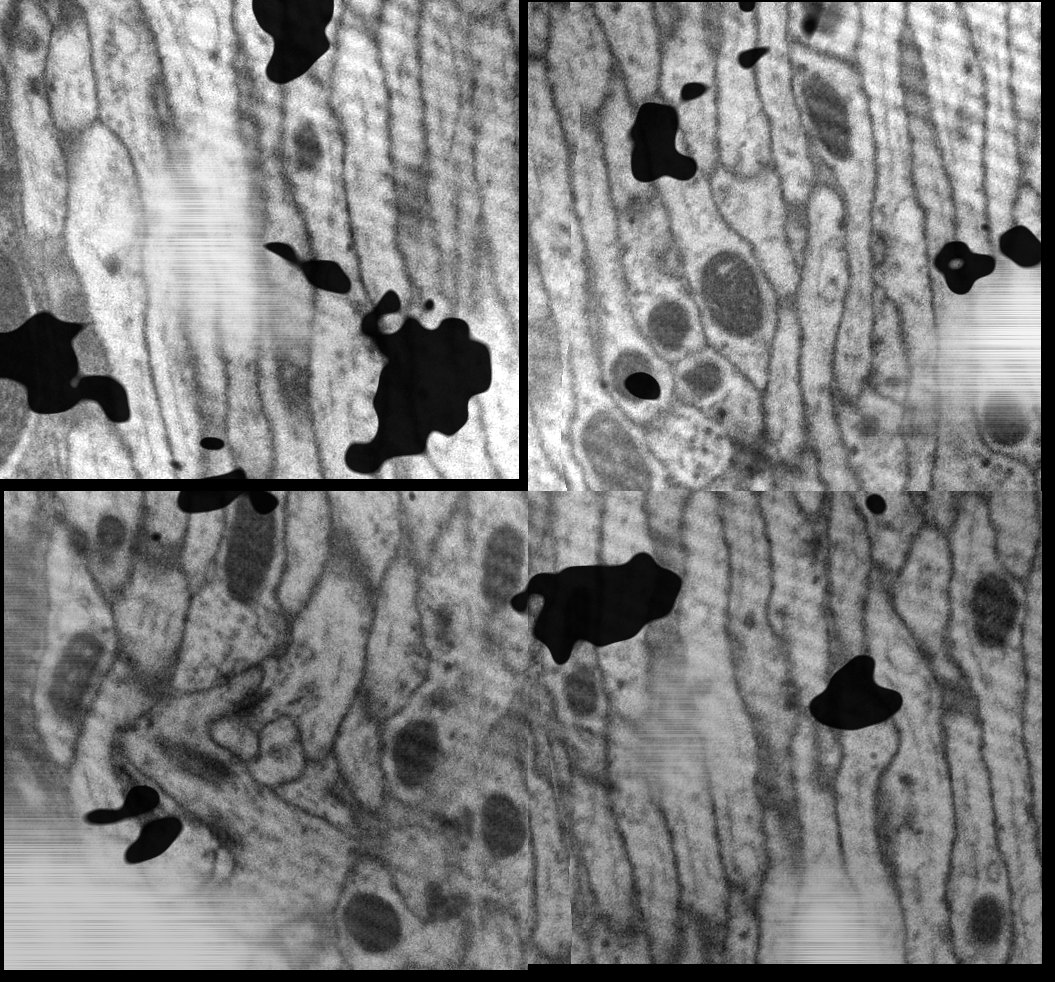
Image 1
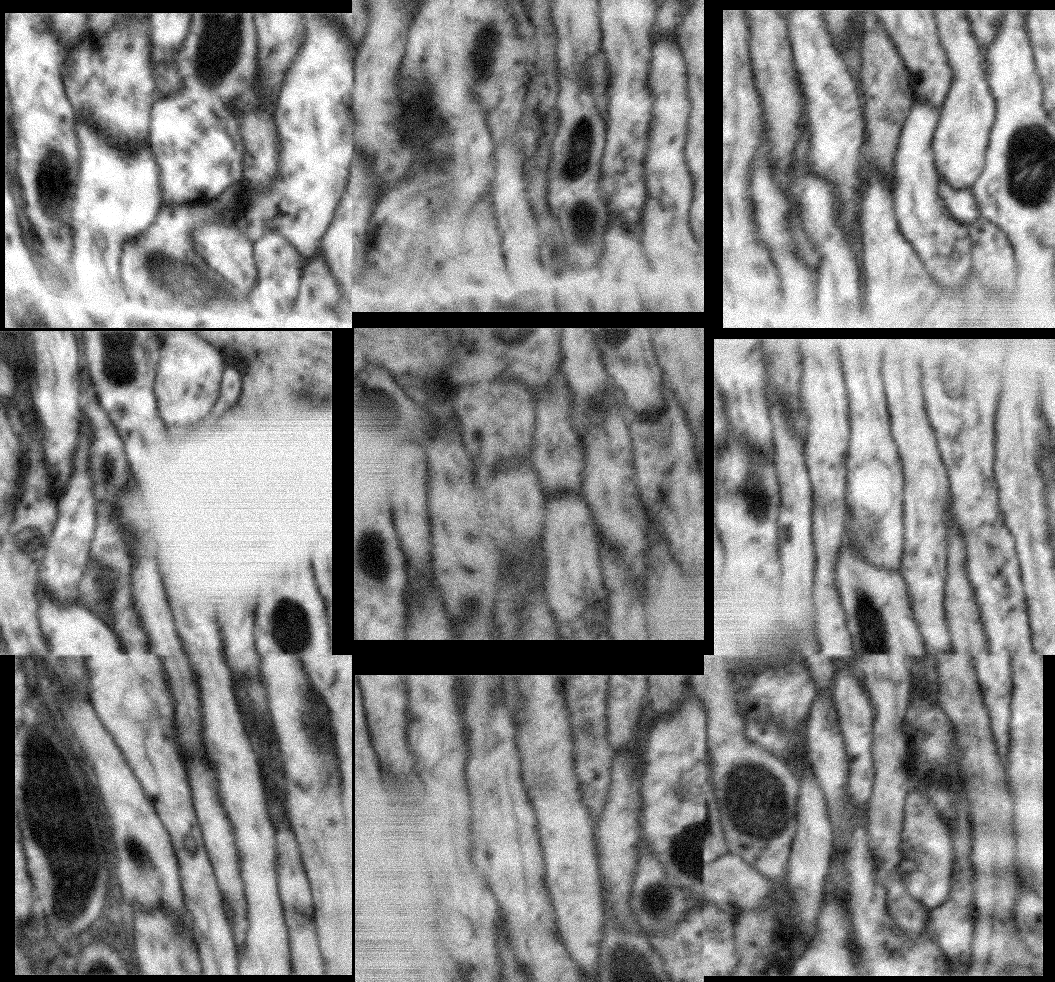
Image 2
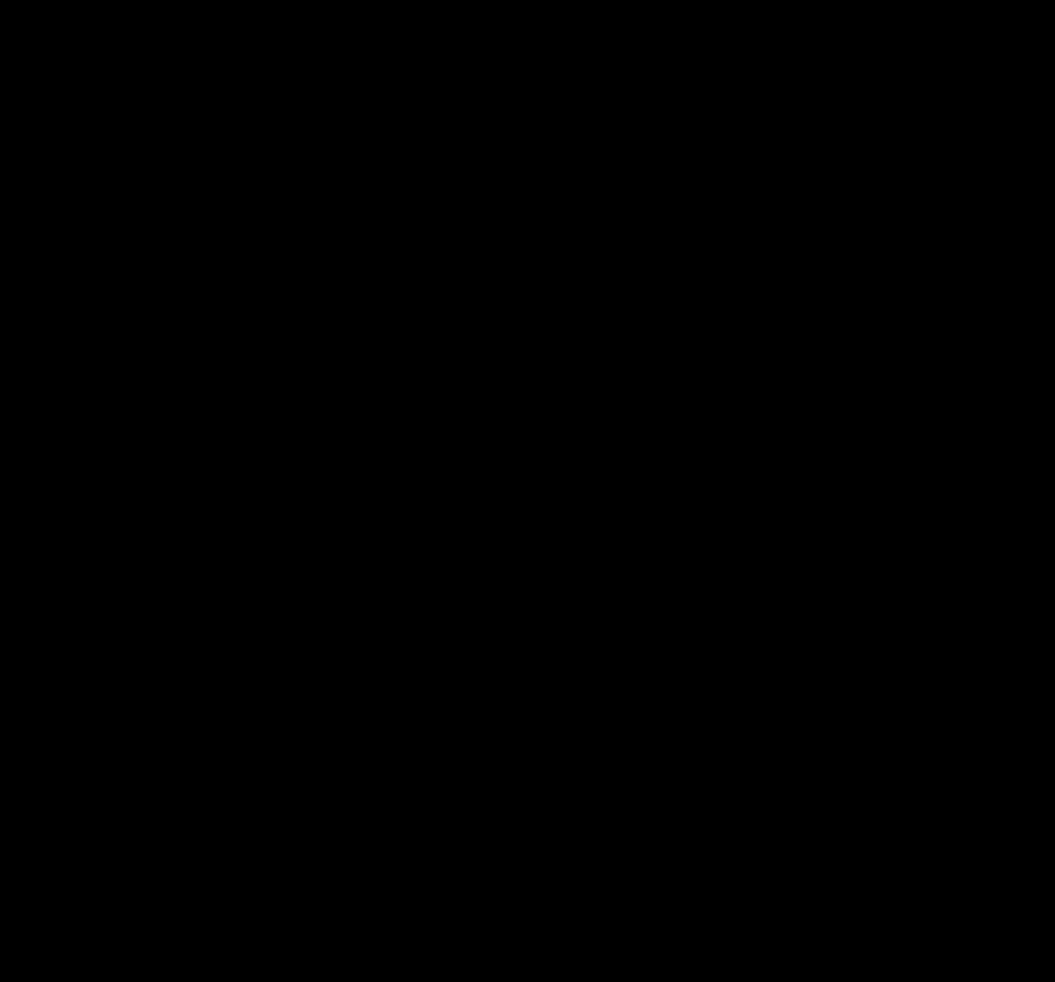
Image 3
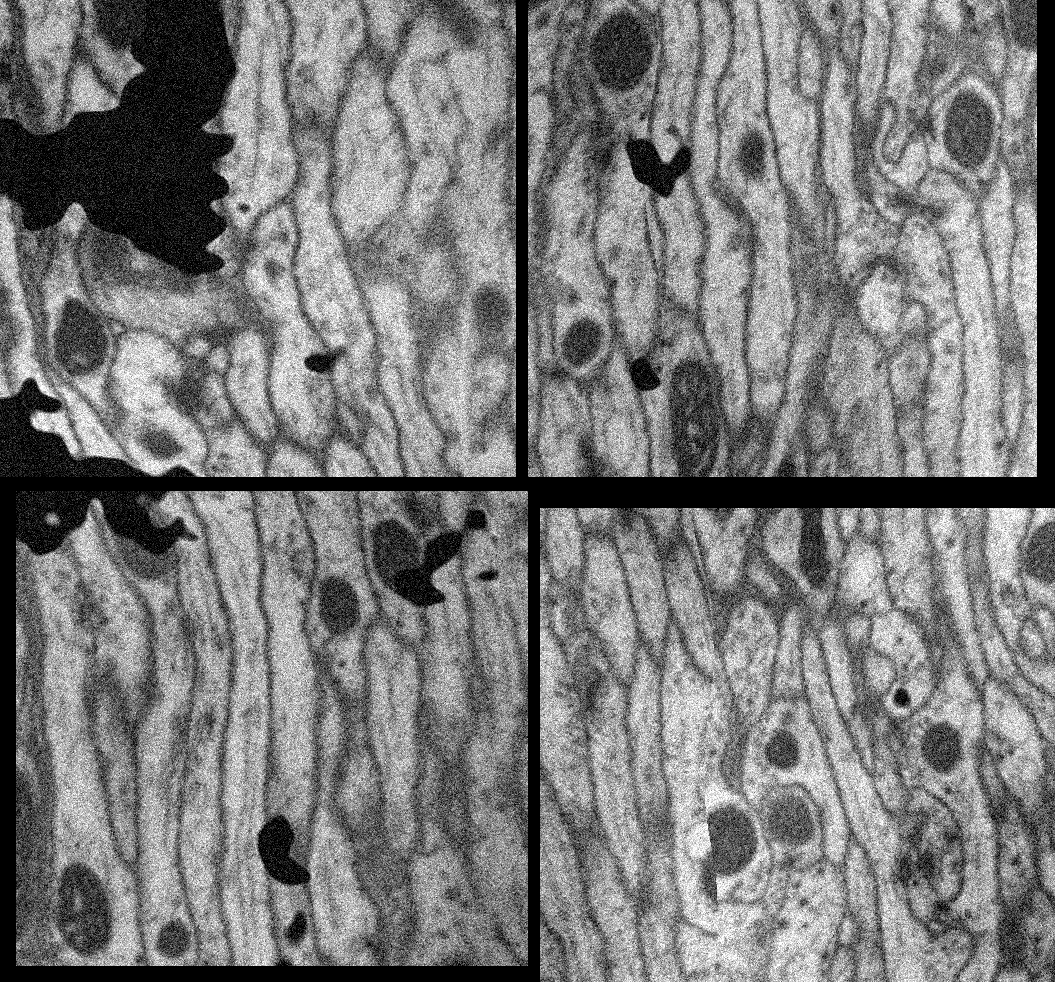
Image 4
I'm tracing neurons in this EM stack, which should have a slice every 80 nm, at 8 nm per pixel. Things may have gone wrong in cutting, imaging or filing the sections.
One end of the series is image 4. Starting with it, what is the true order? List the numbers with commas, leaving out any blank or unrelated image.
4, 2, 1

